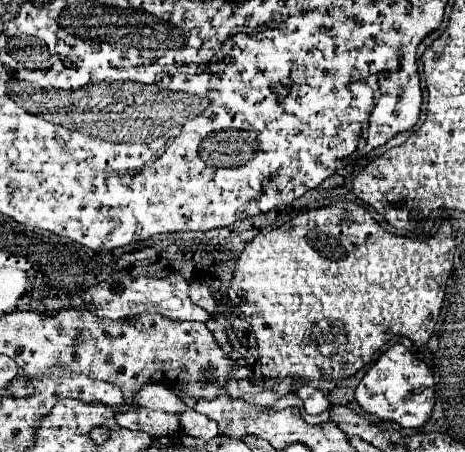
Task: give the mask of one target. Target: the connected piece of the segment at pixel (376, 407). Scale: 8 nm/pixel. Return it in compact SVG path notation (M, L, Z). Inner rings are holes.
M393 345L361 379L355 389L355 401L365 413L375 415L379 421L393 421L405 429L421 427L431 417L435 405L433 373L407 347Z

